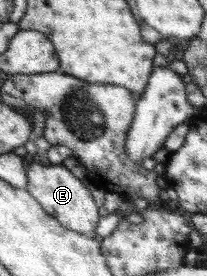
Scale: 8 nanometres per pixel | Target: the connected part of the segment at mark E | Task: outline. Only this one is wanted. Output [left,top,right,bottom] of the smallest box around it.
[25,161,98,237]

